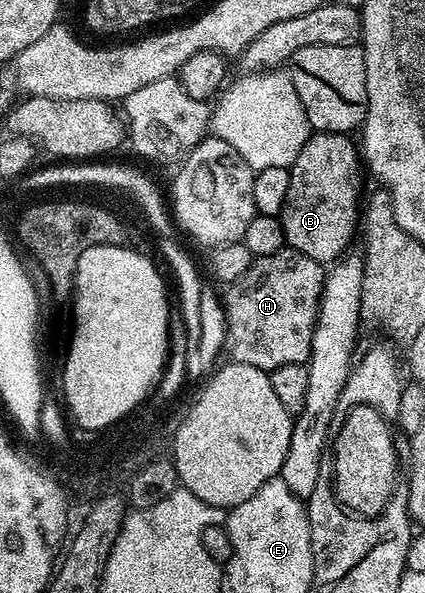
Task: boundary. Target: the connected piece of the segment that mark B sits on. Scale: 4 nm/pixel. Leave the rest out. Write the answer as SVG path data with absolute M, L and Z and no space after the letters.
M311 133L304 148L300 148L300 156L289 167L288 196L280 215L286 246L323 264L339 261L349 251L346 249L354 233L360 230L360 150L350 140L345 134Z

